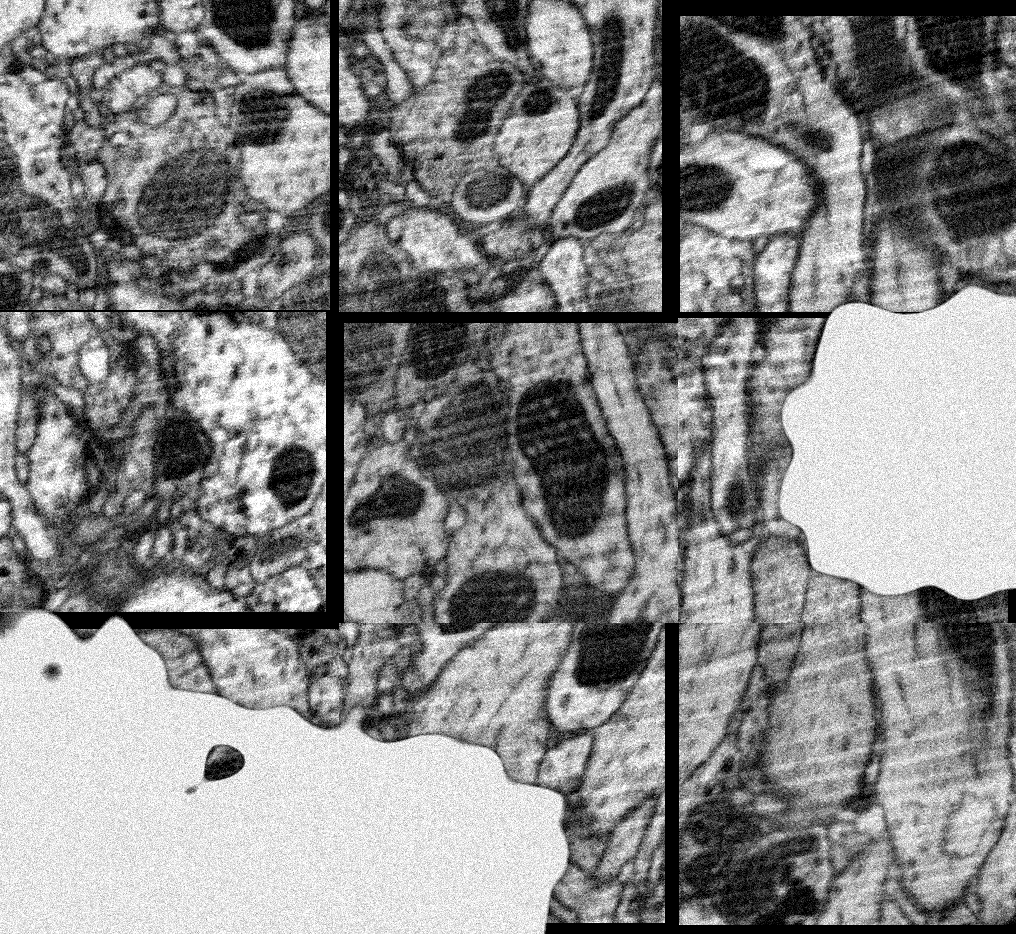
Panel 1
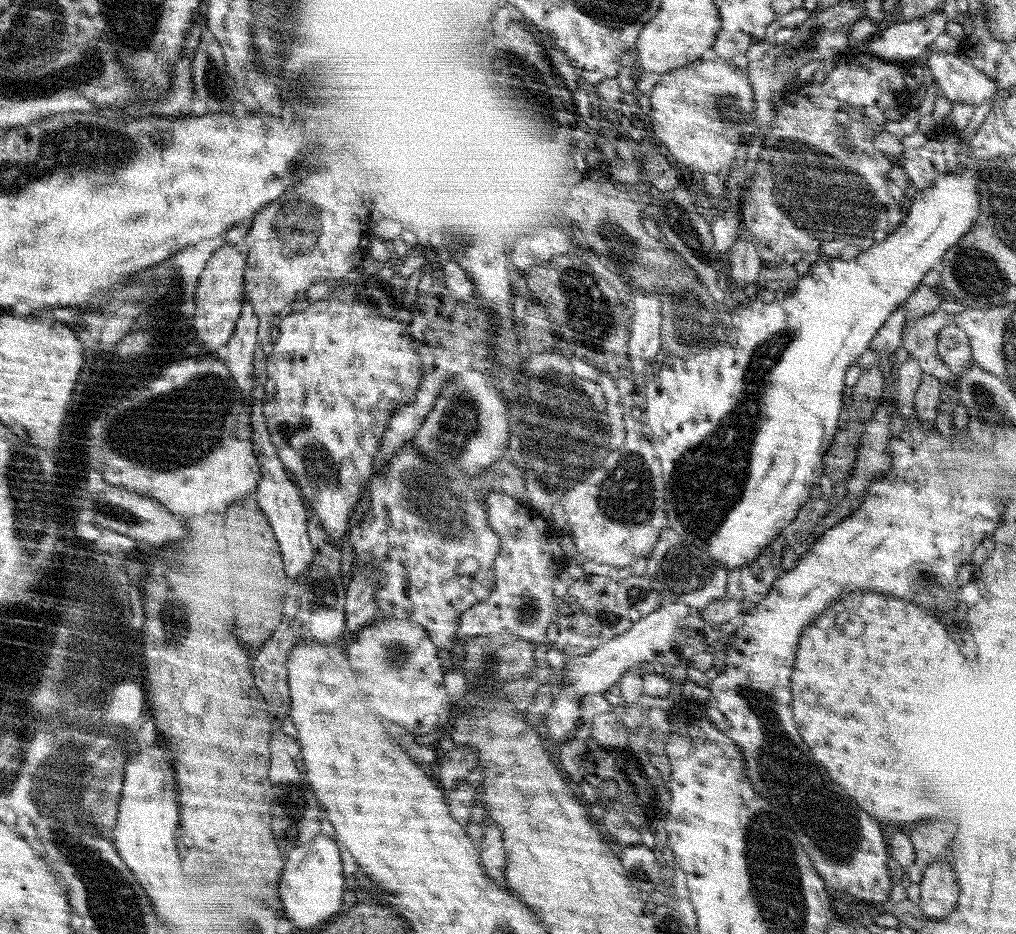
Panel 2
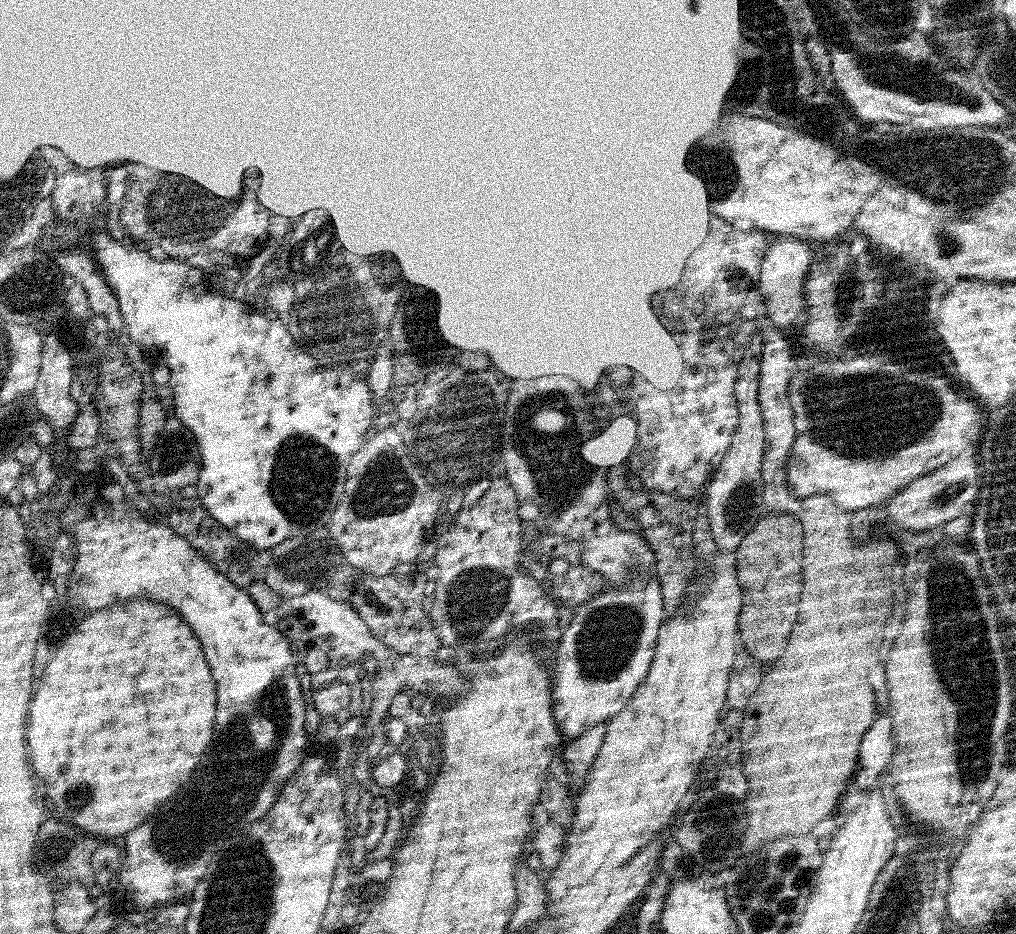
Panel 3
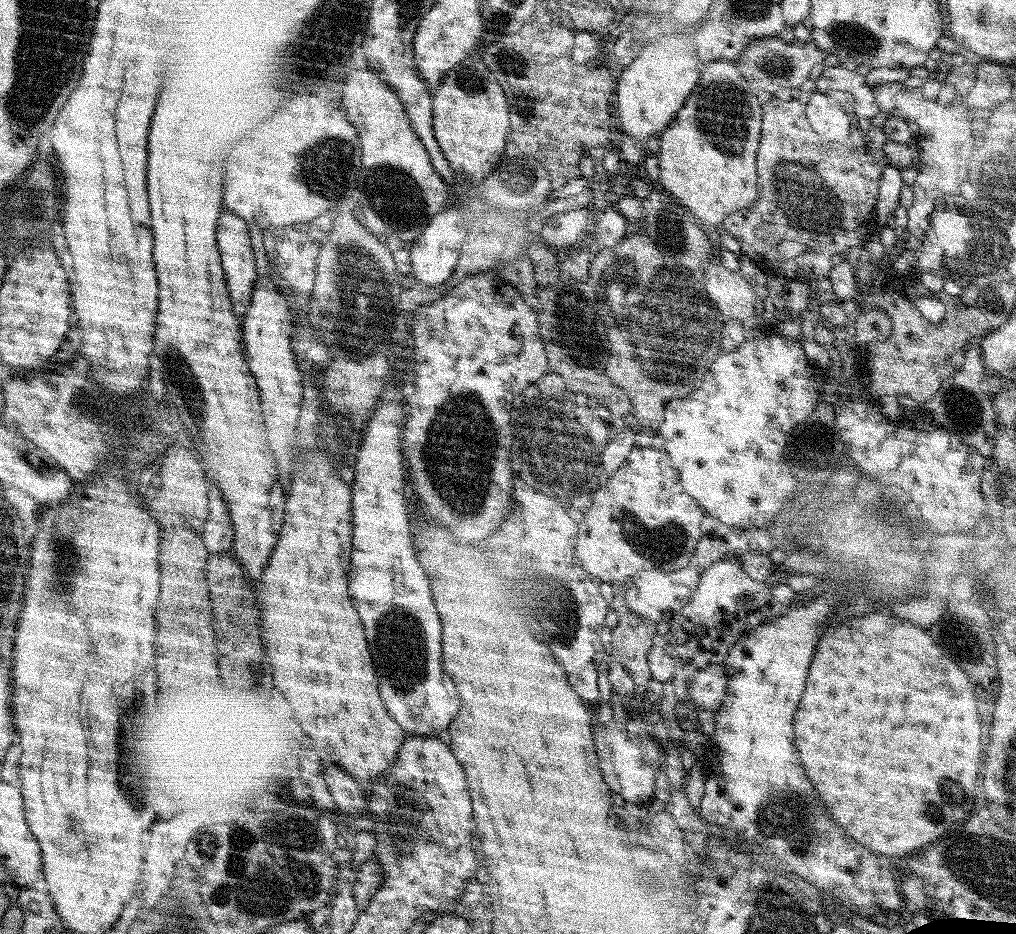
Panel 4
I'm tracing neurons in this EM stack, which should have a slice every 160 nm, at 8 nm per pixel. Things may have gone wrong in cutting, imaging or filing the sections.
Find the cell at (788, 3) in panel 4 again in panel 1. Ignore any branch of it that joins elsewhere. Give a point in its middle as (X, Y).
(180, 7)

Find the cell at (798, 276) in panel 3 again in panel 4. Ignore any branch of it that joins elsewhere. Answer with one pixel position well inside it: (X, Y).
(238, 257)

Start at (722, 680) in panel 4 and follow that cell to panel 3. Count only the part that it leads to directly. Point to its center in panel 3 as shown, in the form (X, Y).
(333, 698)

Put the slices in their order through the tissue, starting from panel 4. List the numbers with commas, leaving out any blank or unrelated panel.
4, 1, 3, 2

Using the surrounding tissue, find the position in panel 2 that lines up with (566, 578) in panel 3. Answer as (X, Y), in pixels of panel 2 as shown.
(434, 594)

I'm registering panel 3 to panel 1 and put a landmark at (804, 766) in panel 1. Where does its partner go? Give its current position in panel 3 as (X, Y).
(798, 762)

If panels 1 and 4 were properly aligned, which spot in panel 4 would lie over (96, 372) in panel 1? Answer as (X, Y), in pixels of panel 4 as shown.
(901, 379)

